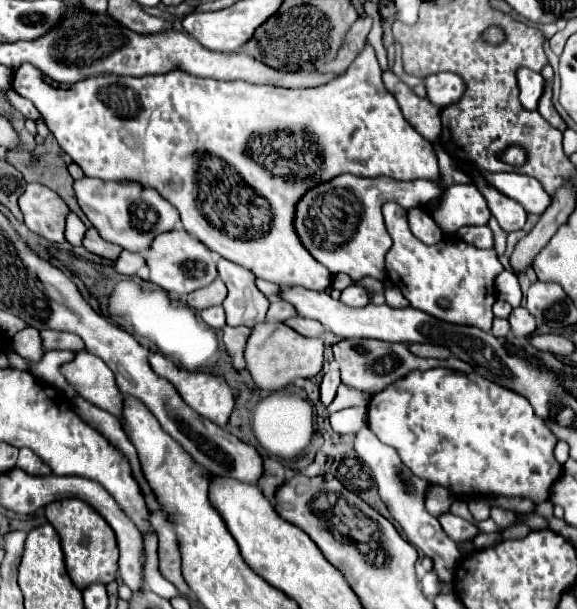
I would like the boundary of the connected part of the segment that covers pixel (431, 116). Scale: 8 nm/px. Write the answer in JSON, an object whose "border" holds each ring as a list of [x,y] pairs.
{"border":[[[393,71],[383,73],[383,83],[389,93],[397,99],[401,113],[405,119],[427,139],[427,141],[437,141],[441,135],[441,119],[439,119],[439,109],[429,103],[427,99],[421,99],[409,89]]]}

